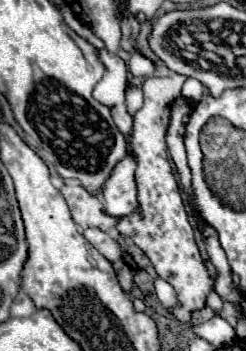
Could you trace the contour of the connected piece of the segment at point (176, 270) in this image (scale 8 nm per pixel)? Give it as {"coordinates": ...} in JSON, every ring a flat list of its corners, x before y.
{"coordinates":[[172,74,168,78,148,78,142,86,144,106,136,112,132,128,132,146,138,156,138,208,130,216,126,216,116,228,150,258,156,274,176,290,178,306,170,308,170,314,176,316,180,322,190,322,192,312,206,306,206,298,214,290,214,278,208,274,208,268,200,256,200,248,194,240,194,228,188,220,188,212,166,152,170,108,180,94,184,82,184,76]]}

